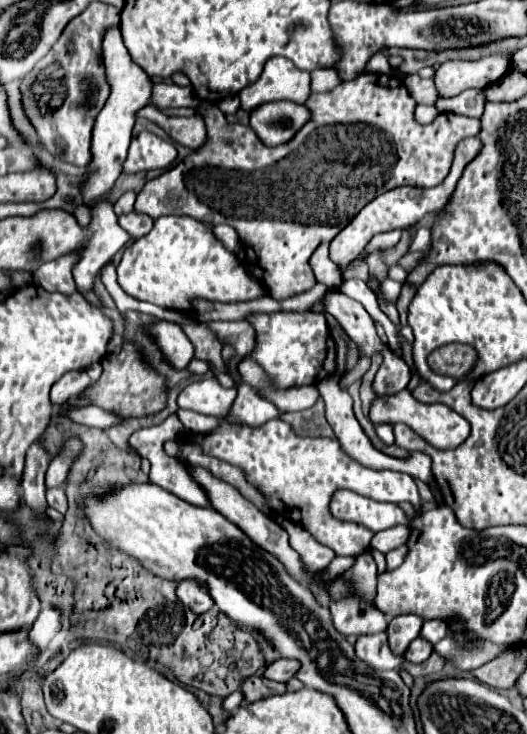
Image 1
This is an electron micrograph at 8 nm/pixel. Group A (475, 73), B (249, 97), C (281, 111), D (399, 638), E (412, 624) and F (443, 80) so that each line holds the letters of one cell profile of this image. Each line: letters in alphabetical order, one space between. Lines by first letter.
A F
B
C
D E

